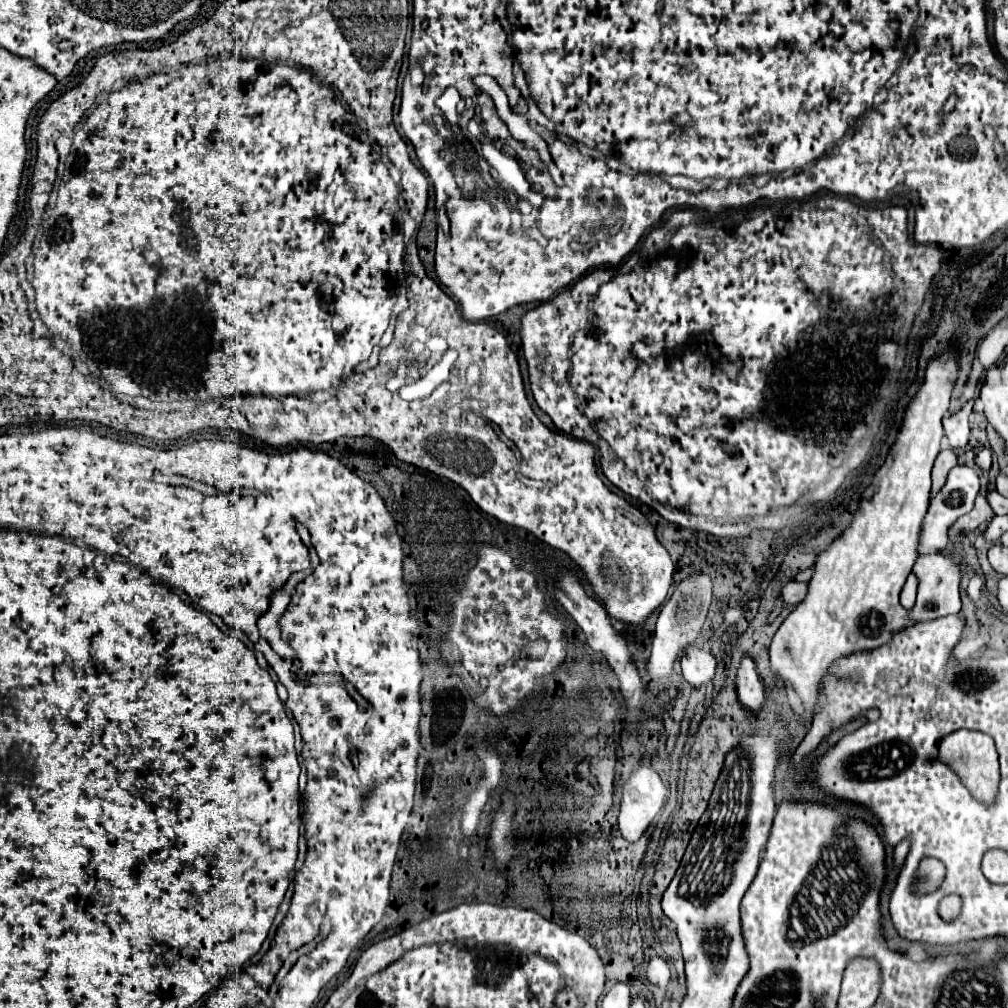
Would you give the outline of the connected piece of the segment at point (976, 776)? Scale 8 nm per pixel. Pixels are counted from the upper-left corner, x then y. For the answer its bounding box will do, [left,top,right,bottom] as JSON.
[940,729,998,805]

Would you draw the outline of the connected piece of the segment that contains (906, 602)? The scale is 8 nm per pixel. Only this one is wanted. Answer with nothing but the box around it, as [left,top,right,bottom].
[900,575,916,609]

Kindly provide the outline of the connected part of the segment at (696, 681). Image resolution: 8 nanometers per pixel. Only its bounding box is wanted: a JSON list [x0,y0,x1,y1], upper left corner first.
[682,645,716,687]

